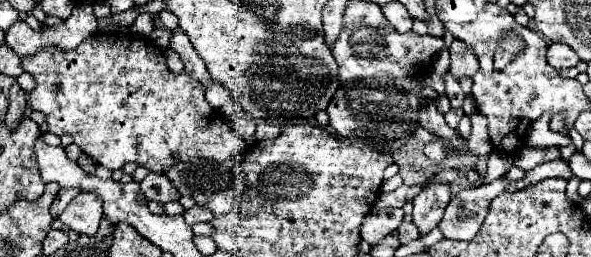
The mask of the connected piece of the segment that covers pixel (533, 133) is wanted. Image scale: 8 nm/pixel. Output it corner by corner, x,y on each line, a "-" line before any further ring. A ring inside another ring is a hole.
542,115
540,119
536,119
536,123
532,123
528,135
526,135
526,143
534,145
534,147
548,147
548,145
570,145
572,141
560,133
550,131
550,119
548,115

